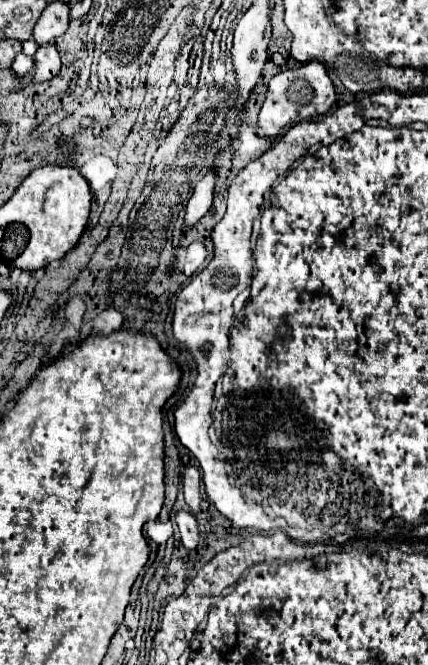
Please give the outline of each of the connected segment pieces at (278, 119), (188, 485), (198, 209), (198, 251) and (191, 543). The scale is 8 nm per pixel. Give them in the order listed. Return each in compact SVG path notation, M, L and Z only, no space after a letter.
M308 62L302 64L296 70L282 70L276 76L272 76L266 92L264 106L258 114L258 136L278 136L286 126L308 122L316 116L326 114L332 104L336 102L336 90L334 84L326 72L326 68L320 62Z
M194 466L186 470L182 480L182 490L184 490L184 500L190 506L190 512L196 514L200 510L200 474Z
M210 166L206 170L206 174L202 176L202 180L194 186L194 192L188 200L186 206L186 216L184 216L184 226L194 226L202 216L206 216L212 208L212 200L214 200L214 186L216 186L216 166Z
M192 242L188 248L186 248L186 262L184 262L184 274L186 276L194 276L202 264L206 260L206 248L200 244L200 242Z
M178 512L176 514L176 524L178 524L178 530L180 530L182 544L188 550L194 550L198 546L198 524L196 524L196 518L190 512Z

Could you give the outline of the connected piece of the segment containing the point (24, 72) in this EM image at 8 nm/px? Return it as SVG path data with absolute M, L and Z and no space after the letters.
M20 52L20 54L16 56L16 60L12 62L12 70L14 70L18 76L28 76L28 74L34 70L34 58L28 56L28 54L24 54L24 52Z

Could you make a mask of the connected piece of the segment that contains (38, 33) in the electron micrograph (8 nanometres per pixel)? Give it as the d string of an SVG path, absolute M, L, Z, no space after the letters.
M50 2L34 26L34 40L38 44L54 42L68 30L70 6L66 2Z

